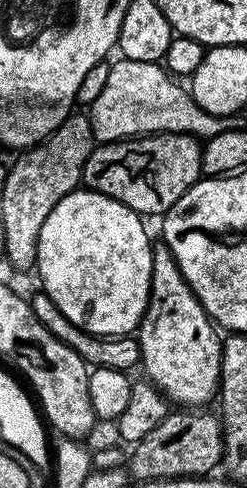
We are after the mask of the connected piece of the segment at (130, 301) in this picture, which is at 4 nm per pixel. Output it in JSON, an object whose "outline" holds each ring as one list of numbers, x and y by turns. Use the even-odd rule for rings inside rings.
{"outline":[[76,189,69,193,49,213,45,225,41,225,41,237,37,241,37,272,42,290,65,313,73,325,94,335,130,335,138,332,139,323,151,296,151,270,153,241,145,237,140,215,121,205,121,201,96,191]]}

